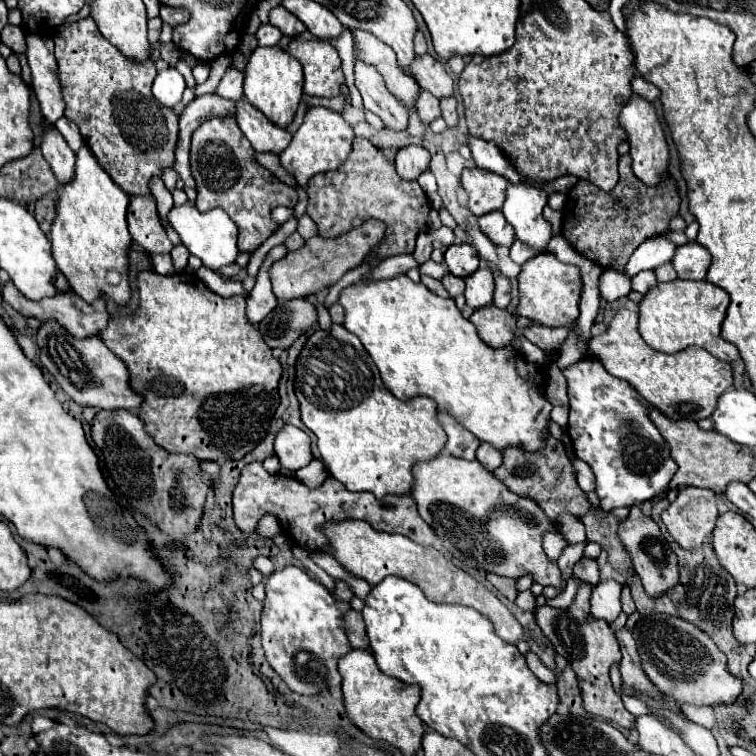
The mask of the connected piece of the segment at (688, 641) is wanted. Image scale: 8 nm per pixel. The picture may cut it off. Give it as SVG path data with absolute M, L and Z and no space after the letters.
M673 615L641 617L633 629L643 671L653 685L677 703L731 705L743 691L743 681L727 671L727 657L699 627Z

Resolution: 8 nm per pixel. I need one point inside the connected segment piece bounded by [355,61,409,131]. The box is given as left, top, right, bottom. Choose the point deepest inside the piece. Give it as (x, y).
(376, 98)

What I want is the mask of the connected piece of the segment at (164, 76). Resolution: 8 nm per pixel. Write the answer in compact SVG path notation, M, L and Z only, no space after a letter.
M175 67L161 69L153 81L153 95L165 107L173 107L181 101L185 91L185 79Z

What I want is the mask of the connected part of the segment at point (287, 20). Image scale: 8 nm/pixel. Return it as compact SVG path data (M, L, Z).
M275 7L271 13L269 13L269 23L275 25L283 35L287 37L297 37L305 31L305 25L293 15L289 13L285 7Z

